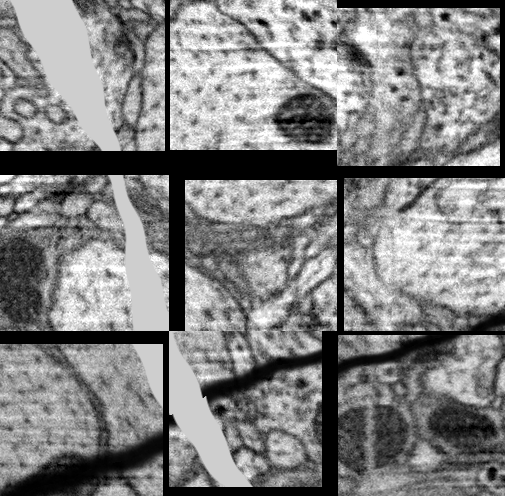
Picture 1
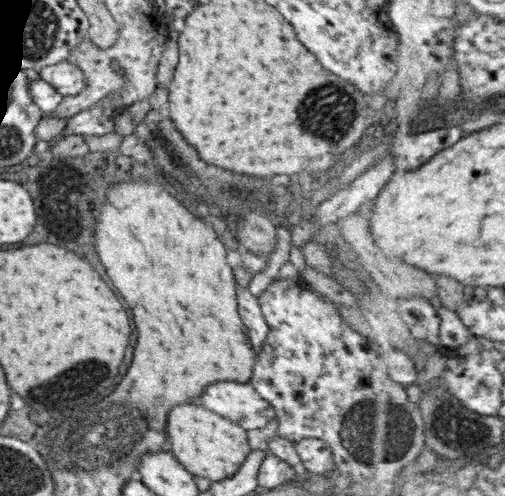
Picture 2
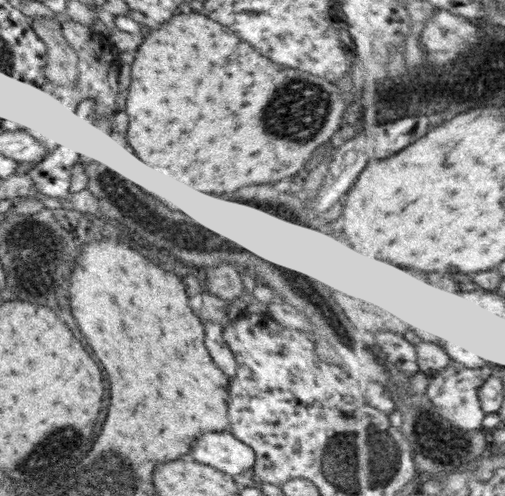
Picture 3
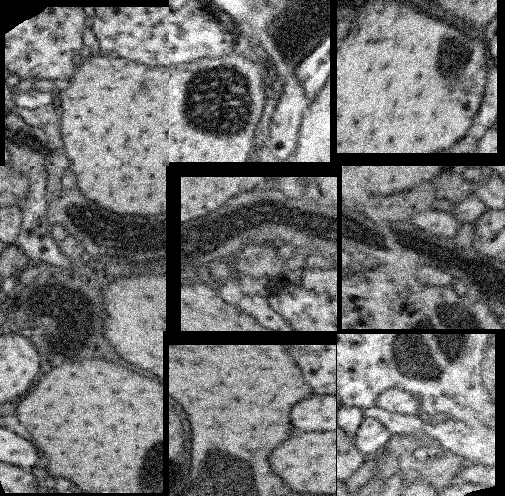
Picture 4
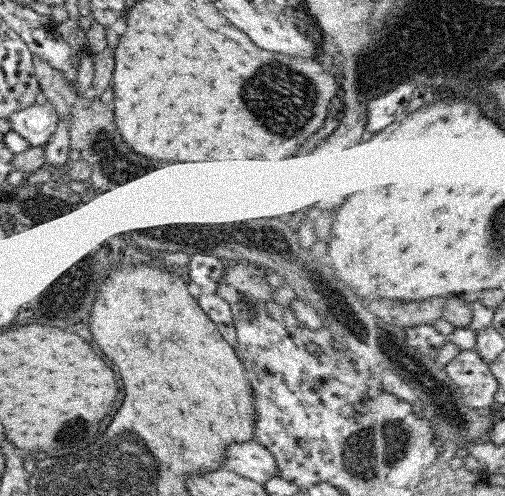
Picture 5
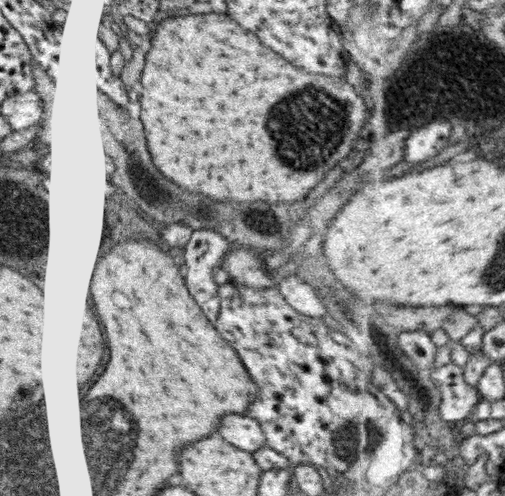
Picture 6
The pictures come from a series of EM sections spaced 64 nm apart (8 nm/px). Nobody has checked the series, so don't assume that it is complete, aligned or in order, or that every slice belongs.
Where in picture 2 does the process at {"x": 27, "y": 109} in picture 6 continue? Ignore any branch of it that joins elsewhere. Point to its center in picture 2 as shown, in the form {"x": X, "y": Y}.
{"x": 68, "y": 80}

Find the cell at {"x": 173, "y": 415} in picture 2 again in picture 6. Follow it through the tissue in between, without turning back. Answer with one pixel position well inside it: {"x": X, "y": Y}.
{"x": 225, "y": 477}

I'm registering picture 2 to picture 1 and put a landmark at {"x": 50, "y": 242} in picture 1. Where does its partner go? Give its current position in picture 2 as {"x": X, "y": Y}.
{"x": 88, "y": 170}

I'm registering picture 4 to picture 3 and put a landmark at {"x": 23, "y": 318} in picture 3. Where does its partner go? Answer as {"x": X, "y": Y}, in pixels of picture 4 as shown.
{"x": 70, "y": 380}

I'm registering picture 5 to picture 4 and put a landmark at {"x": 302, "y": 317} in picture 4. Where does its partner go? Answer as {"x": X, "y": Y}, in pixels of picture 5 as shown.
{"x": 259, "y": 352}

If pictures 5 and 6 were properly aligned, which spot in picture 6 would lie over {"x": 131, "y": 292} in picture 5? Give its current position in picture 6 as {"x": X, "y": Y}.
{"x": 130, "y": 257}

